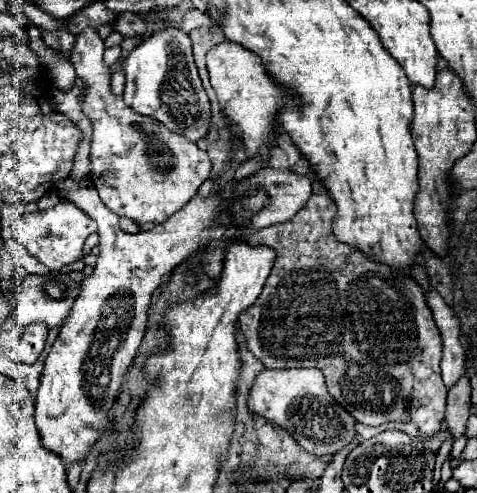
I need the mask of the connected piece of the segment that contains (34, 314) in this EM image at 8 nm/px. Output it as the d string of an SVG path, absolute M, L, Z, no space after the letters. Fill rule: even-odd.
M49 272L49 274L25 274L21 280L17 280L17 306L15 306L15 318L21 326L43 322L49 328L61 326L65 322L65 316L69 314L69 308L73 300L77 298L77 280L69 278L65 272Z

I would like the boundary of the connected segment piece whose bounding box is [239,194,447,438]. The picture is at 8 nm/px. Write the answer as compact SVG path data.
M313 194L309 204L293 220L263 230L245 228L241 232L241 240L265 244L277 252L263 294L239 316L239 328L247 338L247 348L267 368L321 368L329 394L365 426L381 428L391 422L413 424L423 438L435 438L441 432L445 416L447 388L439 370L443 344L433 312L415 278L403 274L401 268L377 262L373 256L359 252L359 248L337 242L333 234L335 216L337 204L327 194Z

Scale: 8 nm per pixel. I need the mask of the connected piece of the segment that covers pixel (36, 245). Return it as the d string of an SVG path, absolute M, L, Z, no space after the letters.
M63 200L45 212L33 212L33 214L21 216L17 240L27 248L31 256L35 256L49 270L59 270L83 258L83 244L87 236L93 234L95 230L97 230L97 224L89 216L85 216L81 208L77 208L73 202Z

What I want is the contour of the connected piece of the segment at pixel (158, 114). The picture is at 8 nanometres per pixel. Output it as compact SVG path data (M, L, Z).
M161 24L151 34L141 36L141 42L121 62L121 70L125 72L123 102L129 108L159 120L169 130L179 132L193 142L199 142L207 134L211 124L209 98L201 86L193 60L193 42L187 32Z

